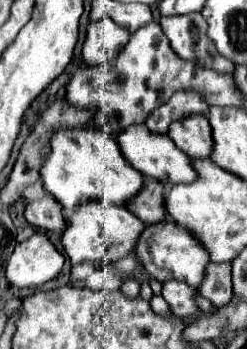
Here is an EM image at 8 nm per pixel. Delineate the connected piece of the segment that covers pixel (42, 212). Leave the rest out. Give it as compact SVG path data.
M45 195L41 199L31 201L25 209L25 217L33 227L41 227L41 229L55 231L55 233L63 231L67 227L61 205L51 195Z

